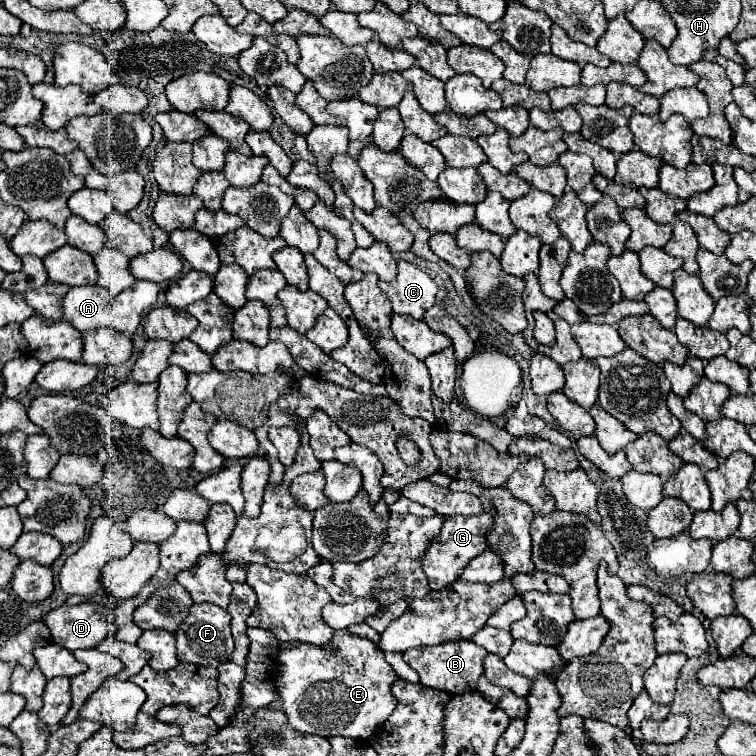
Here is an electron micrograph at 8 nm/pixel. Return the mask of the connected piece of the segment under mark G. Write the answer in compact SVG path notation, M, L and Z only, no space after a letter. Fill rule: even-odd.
M489 513L445 517L441 533L433 541L429 541L429 545L421 557L421 569L425 571L431 589L443 589L445 585L453 583L457 579L457 573L461 573L461 569L475 555L481 555L483 549L487 549L485 537L491 531L491 525L493 525L493 517L489 517Z

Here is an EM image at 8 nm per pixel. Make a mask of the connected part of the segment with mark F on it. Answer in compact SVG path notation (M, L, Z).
M193 603L187 619L179 625L177 633L177 659L181 663L195 663L205 667L219 667L221 661L227 661L233 651L233 635L231 635L231 615L209 603Z

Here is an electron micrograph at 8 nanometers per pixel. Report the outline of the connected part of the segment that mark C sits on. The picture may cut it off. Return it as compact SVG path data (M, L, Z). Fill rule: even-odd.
M397 263L397 279L391 283L379 281L383 293L389 295L393 303L393 313L409 315L413 319L423 319L425 311L433 307L437 285L435 281L413 263Z

